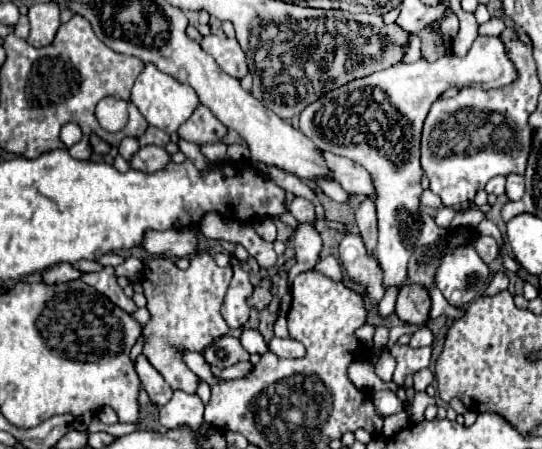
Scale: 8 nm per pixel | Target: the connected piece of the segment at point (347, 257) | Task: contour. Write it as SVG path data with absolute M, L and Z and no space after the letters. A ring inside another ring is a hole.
M347 234L341 240L339 260L355 282L367 286L367 298L371 302L379 302L383 298L385 288L381 266L375 256L367 254L367 246L361 234Z

